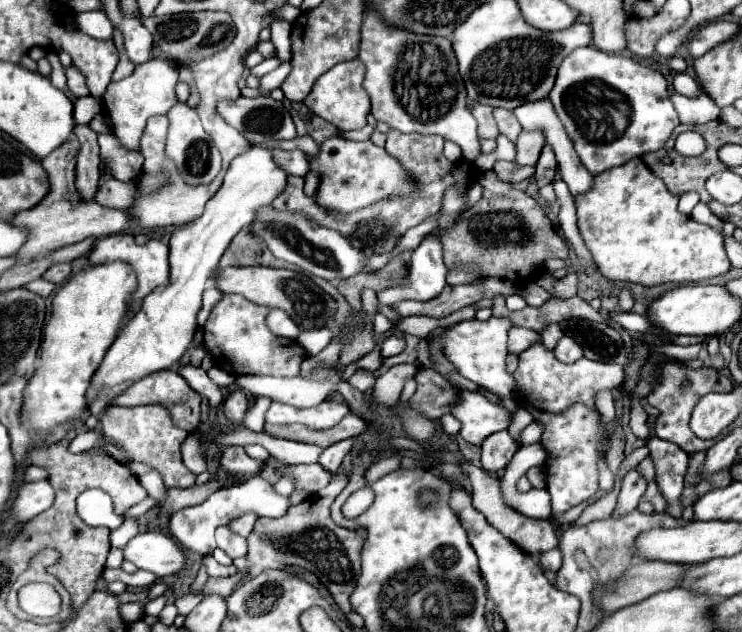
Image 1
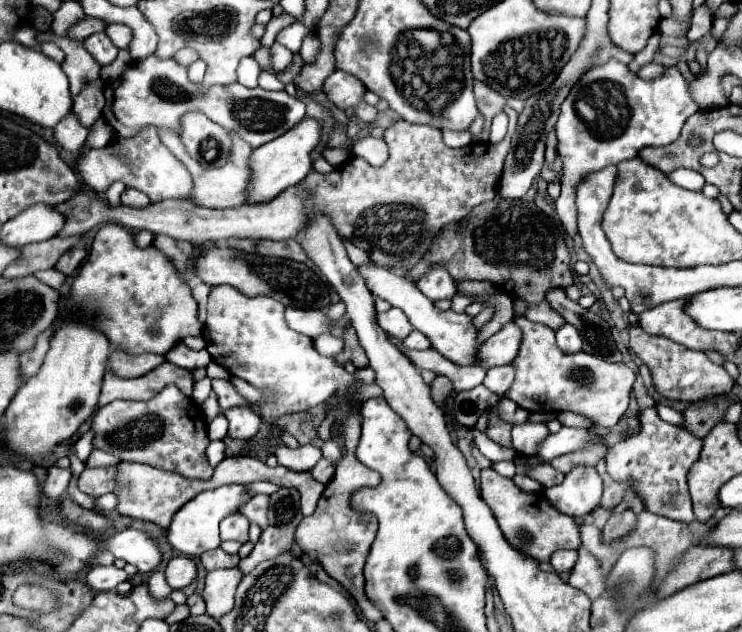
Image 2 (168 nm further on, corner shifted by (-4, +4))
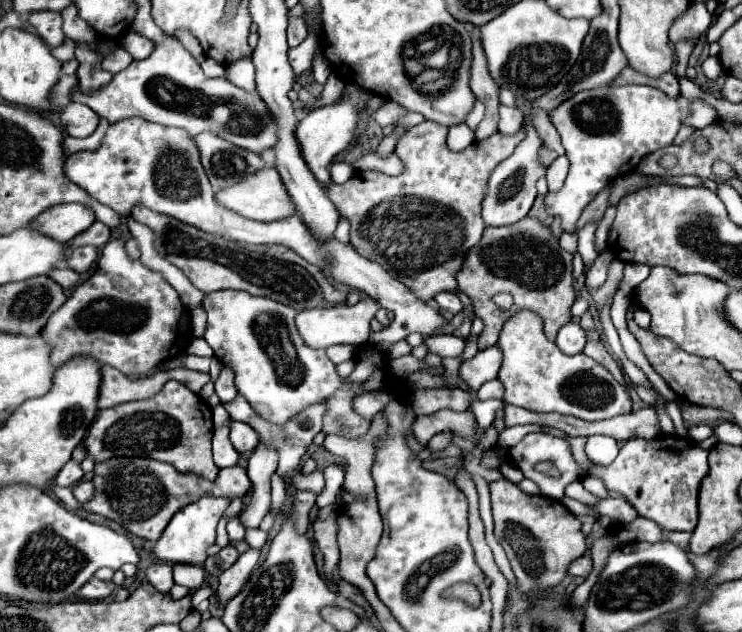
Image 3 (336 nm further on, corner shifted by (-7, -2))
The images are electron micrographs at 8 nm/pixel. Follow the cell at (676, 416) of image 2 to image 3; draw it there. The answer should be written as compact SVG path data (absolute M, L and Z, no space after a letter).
M699 424L689 428L688 433L694 440L701 442L713 434L713 428L705 424Z

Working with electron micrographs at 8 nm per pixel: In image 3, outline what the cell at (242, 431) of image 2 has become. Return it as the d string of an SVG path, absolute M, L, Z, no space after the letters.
M233 422L229 438L237 452L251 452L257 446L257 442L261 440L259 434L245 422Z

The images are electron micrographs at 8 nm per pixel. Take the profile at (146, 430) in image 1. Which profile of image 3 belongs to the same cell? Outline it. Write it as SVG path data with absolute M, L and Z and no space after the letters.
M169 380L163 390L149 400L137 400L99 410L83 444L95 462L107 462L121 456L139 456L167 462L183 474L197 474L207 480L215 480L219 468L211 458L211 436L213 422L209 404L181 382Z

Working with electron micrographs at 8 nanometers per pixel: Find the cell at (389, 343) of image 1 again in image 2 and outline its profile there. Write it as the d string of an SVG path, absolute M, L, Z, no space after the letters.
M412 330L410 336L404 340L404 344L408 348L414 348L414 350L428 350L430 348L430 340L422 332L418 332L418 330Z

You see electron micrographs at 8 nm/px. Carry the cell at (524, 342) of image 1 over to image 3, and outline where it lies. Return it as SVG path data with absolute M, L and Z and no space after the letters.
M493 346L487 350L479 350L471 360L463 362L459 374L461 374L463 382L473 392L477 392L485 380L497 378L501 364L503 364L503 352L501 352L501 348Z

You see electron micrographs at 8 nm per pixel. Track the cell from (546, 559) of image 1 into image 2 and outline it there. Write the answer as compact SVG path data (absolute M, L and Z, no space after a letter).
M558 550L552 554L550 564L554 566L556 572L570 572L574 568L578 560L578 552L576 550Z

